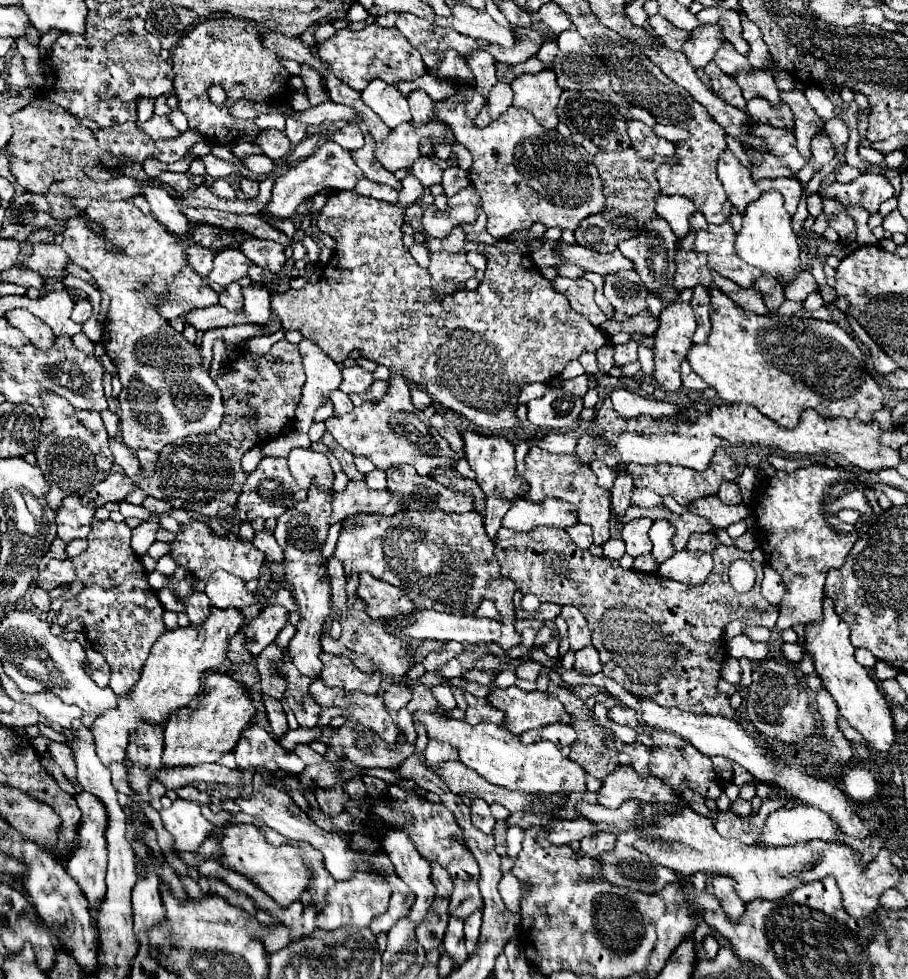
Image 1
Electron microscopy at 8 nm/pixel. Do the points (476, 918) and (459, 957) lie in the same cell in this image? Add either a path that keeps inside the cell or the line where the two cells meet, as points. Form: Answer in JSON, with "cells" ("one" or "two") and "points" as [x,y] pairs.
{"cells":"two","points":[[465,920],[463,928],[465,933],[465,948],[467,954],[469,954]]}

